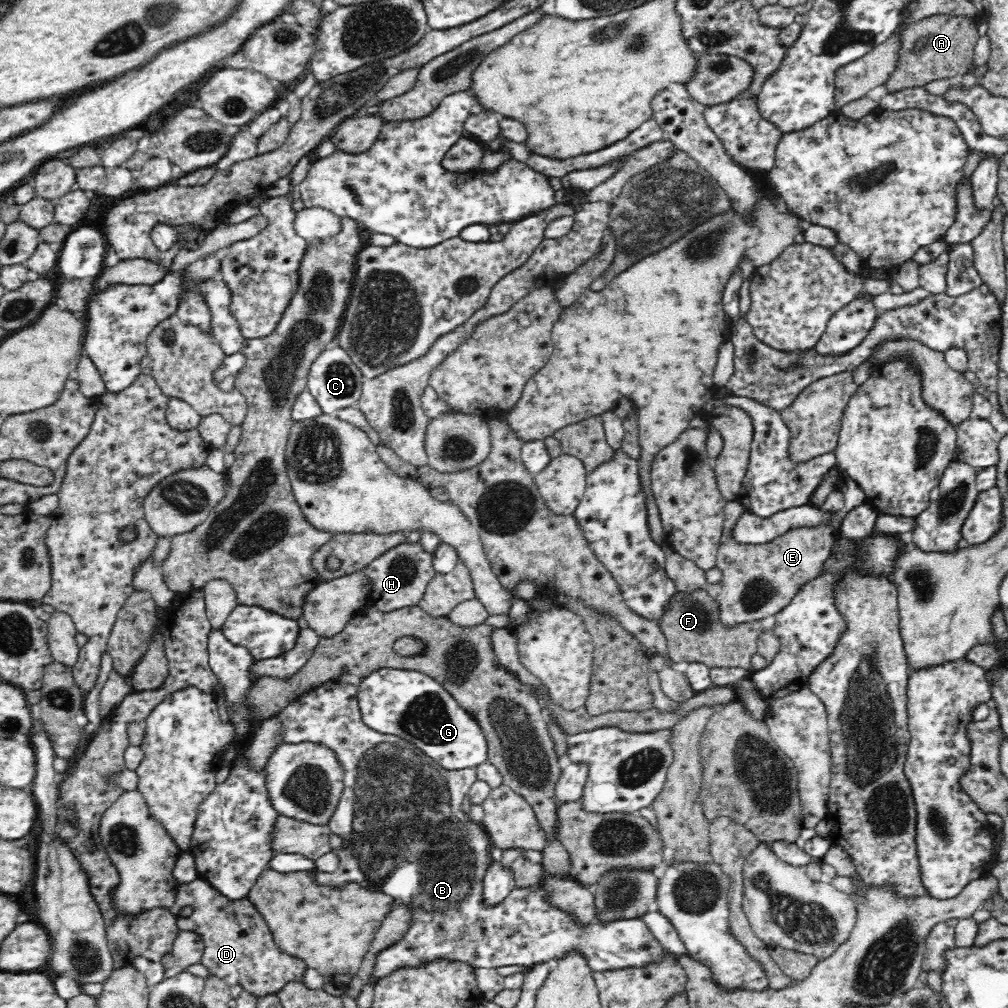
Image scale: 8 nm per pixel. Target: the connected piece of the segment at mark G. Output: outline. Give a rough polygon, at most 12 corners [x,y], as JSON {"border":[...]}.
{"border":[[392,667],[361,679],[369,728],[446,770],[489,760],[478,721],[439,681]]}

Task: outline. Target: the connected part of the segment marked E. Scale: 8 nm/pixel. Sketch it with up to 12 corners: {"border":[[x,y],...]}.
{"border":[[833,524],[791,529],[764,544],[730,530],[704,589],[727,628],[780,612],[822,572]]}

